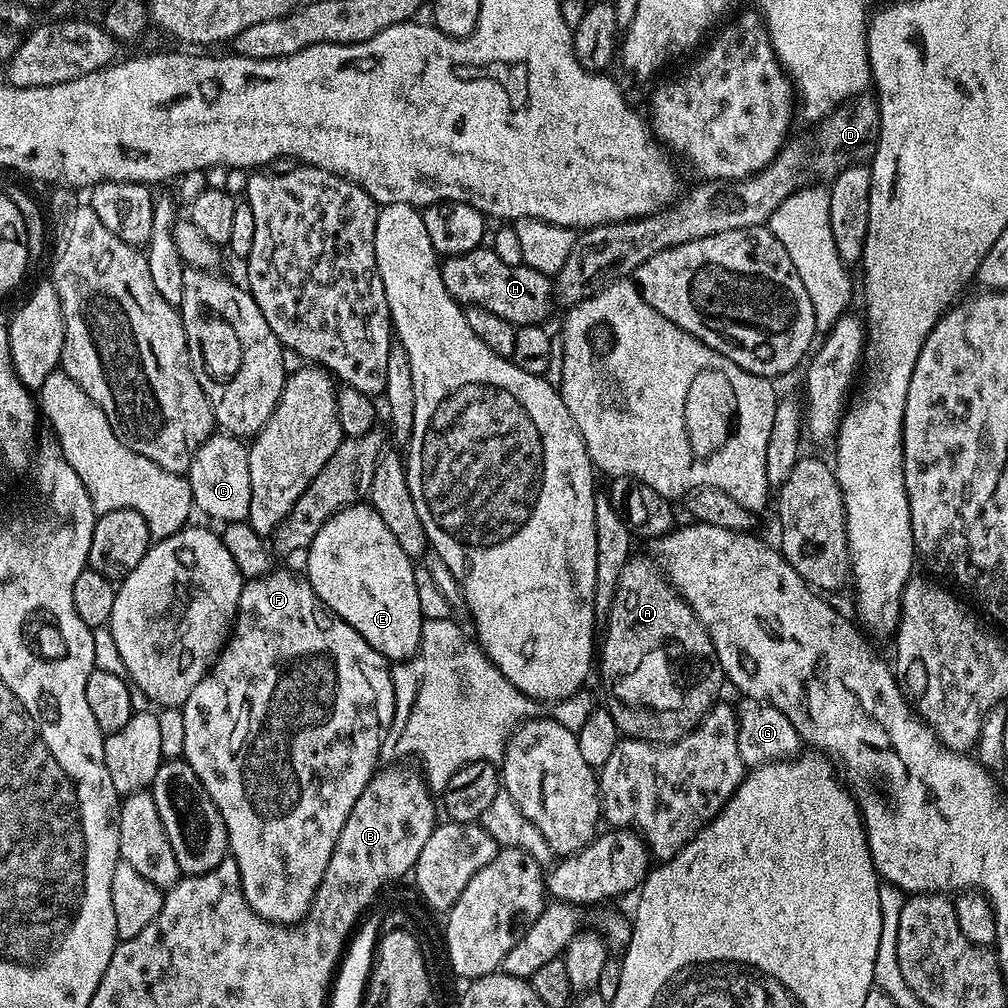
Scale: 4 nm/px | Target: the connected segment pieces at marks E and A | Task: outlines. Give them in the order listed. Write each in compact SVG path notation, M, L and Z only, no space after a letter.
M361 502L352 504L348 508L343 508L341 512L335 512L335 514L324 523L322 530L318 530L316 541L306 550L306 557L307 556L308 572L306 571L306 579L310 582L310 586L313 590L318 594L320 601L322 601L335 616L342 618L348 623L375 652L380 652L384 655L385 660L389 662L403 662L415 654L426 616L425 613L420 613L420 588L416 585L416 572L412 569L415 568L414 561L406 554L406 550L402 550L402 546L398 546L394 534L390 534L390 529L386 527L386 522L382 522L382 518L378 518L378 514L372 509L371 503Z
M632 558L622 570L608 622L598 644L598 676L599 672L608 691L606 707L618 730L625 737L655 744L672 744L687 732L694 731L700 719L717 703L720 683L723 685L726 680L710 634L690 605L668 583L667 576L648 558Z

